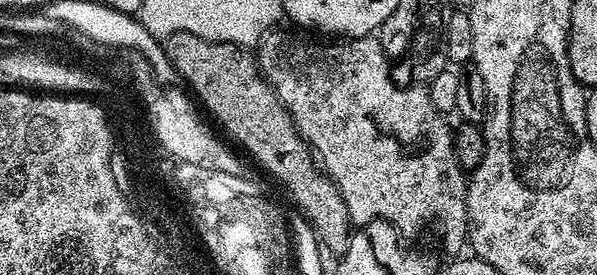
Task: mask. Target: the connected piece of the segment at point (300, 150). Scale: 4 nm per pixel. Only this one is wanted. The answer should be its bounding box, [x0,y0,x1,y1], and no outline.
[164,31,351,256]

